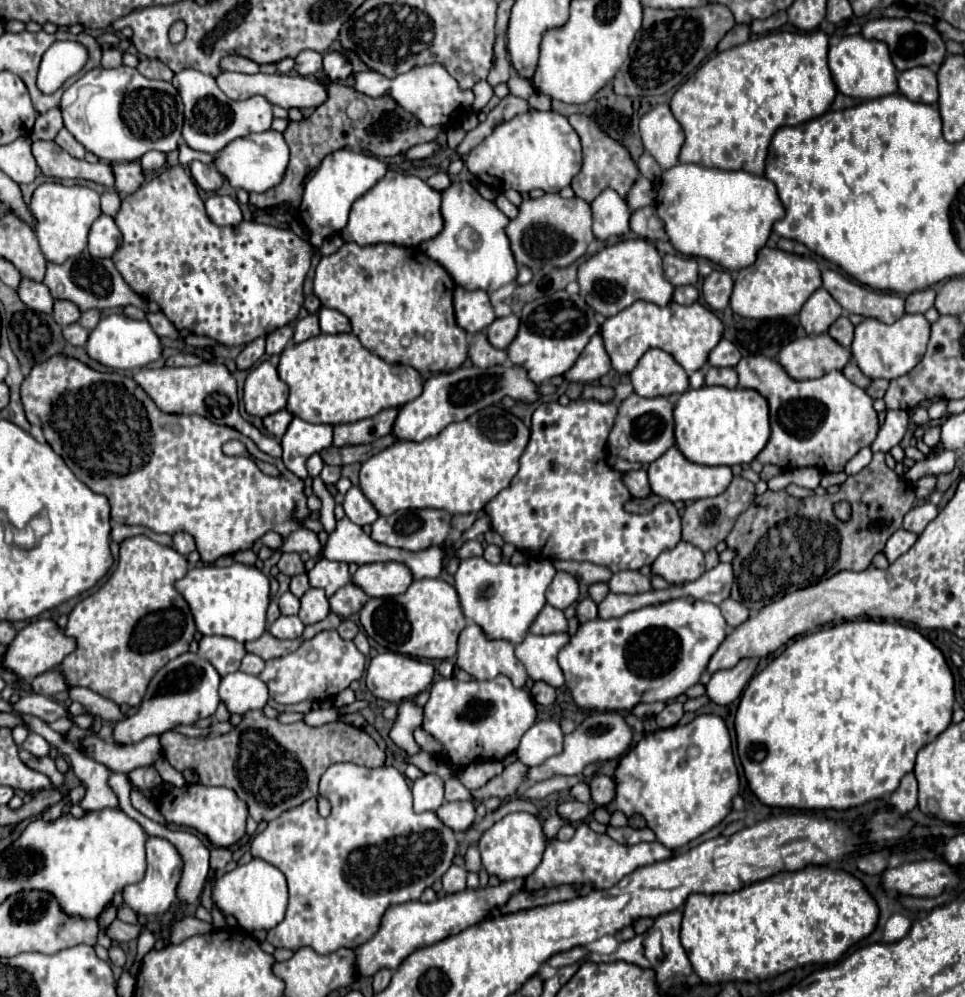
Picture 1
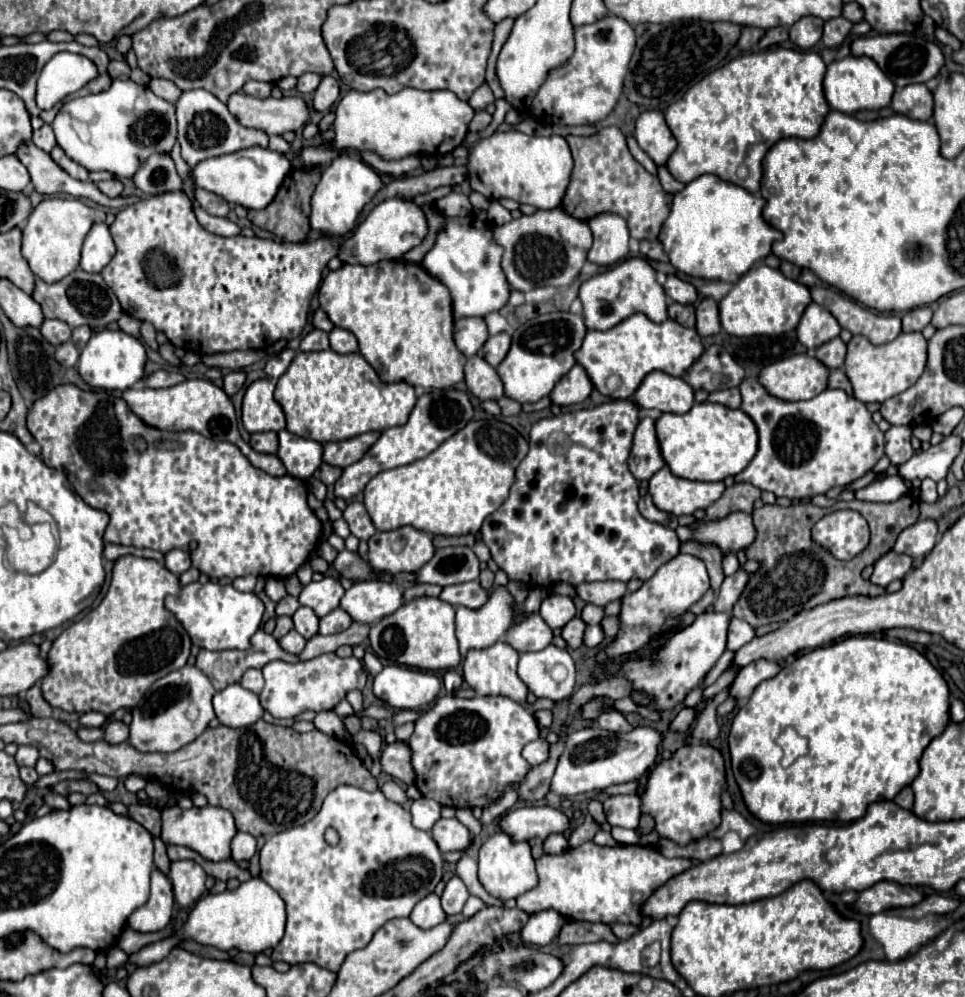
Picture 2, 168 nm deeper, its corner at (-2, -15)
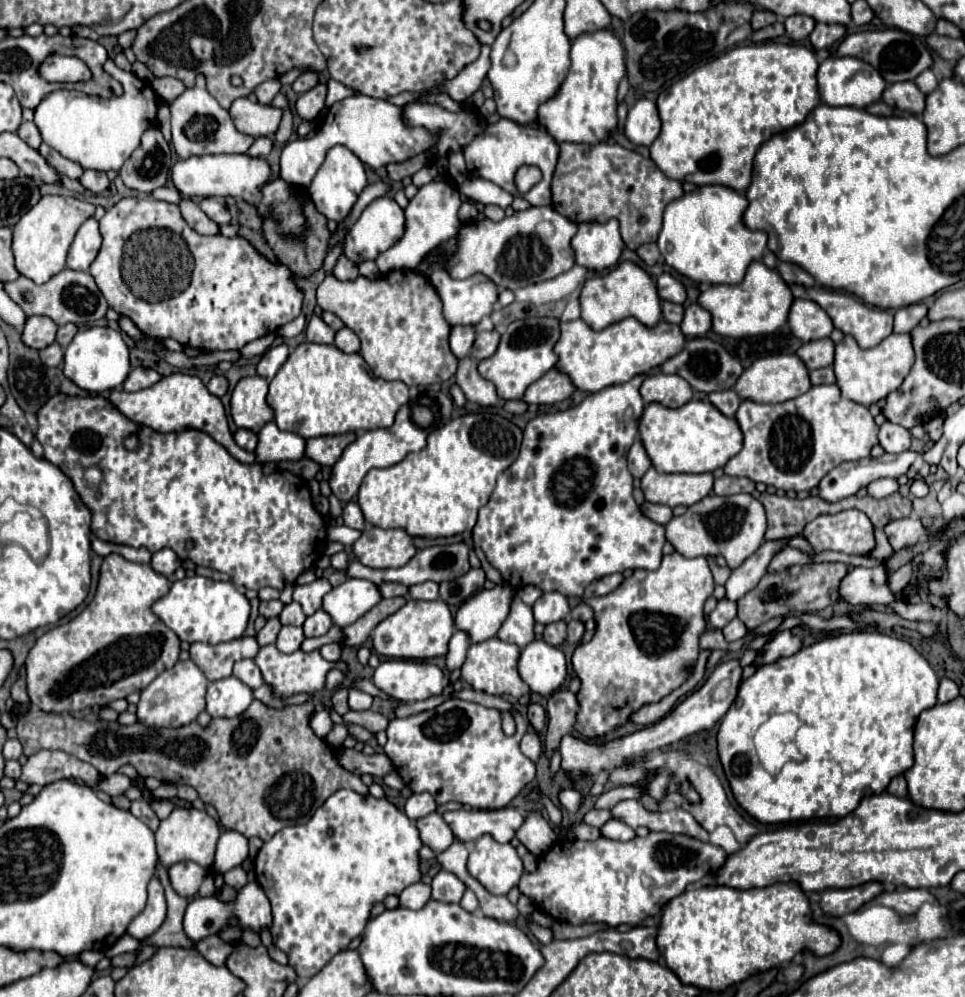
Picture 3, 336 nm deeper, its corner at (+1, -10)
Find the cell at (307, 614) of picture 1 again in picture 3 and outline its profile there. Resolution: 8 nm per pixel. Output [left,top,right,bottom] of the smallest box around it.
[279,601,307,627]

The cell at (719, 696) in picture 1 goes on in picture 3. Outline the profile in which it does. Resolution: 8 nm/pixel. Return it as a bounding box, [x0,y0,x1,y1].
[753,631,801,667]

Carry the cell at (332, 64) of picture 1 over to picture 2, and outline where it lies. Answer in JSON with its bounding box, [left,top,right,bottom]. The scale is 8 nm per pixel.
[312,76,340,112]

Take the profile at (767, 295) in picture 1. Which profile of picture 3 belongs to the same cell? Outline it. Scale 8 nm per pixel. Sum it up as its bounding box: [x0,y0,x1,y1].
[697,261,793,337]

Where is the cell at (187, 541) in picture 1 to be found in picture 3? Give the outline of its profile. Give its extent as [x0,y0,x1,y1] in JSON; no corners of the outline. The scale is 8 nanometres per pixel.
[151,549,181,575]

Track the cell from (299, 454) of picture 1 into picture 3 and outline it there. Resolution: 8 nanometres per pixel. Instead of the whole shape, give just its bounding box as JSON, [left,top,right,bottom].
[255,421,305,463]

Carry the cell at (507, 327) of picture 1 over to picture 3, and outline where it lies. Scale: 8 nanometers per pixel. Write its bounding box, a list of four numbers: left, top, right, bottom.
[471,331,501,361]

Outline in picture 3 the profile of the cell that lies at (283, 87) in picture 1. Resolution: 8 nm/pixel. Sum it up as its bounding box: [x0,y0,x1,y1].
[229,97,283,137]

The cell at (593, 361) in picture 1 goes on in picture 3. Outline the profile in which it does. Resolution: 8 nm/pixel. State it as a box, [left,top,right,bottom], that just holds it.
[523,369,577,405]

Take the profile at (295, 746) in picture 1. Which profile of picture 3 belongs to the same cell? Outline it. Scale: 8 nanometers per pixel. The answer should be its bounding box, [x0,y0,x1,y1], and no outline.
[15,699,367,841]

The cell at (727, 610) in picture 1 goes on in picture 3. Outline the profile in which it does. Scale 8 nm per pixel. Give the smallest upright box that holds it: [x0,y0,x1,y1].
[723,619,747,641]

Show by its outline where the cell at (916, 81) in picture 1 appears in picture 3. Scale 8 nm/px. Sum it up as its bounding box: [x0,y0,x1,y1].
[883,81,925,115]

